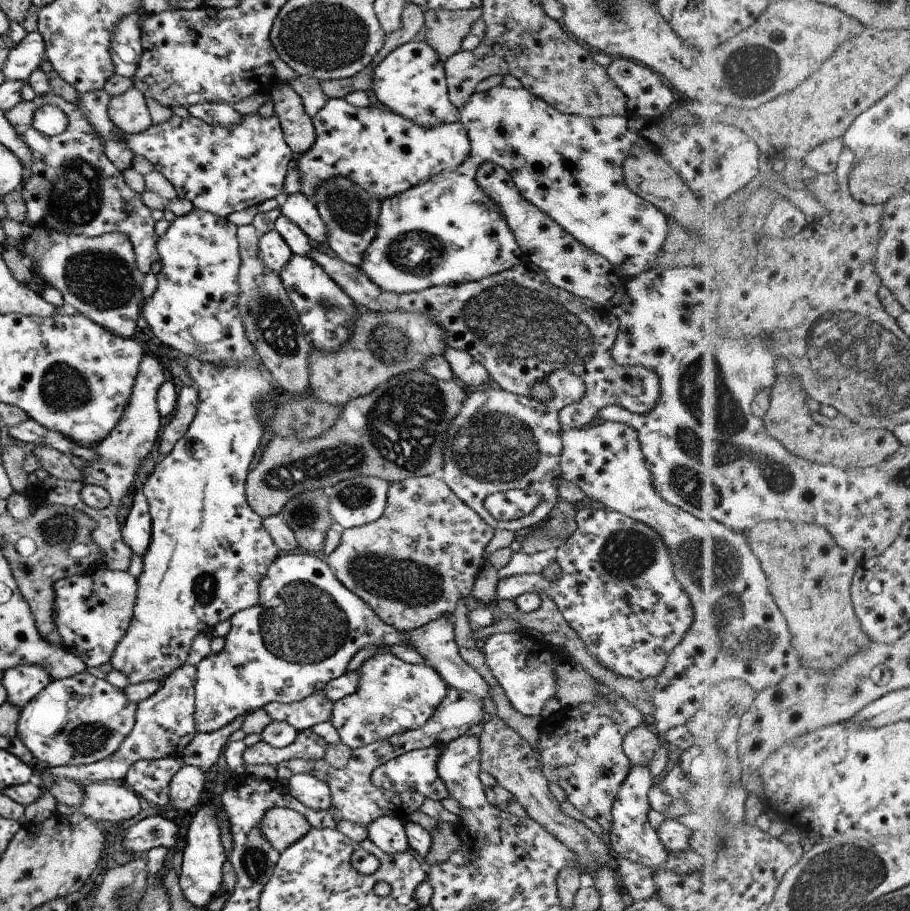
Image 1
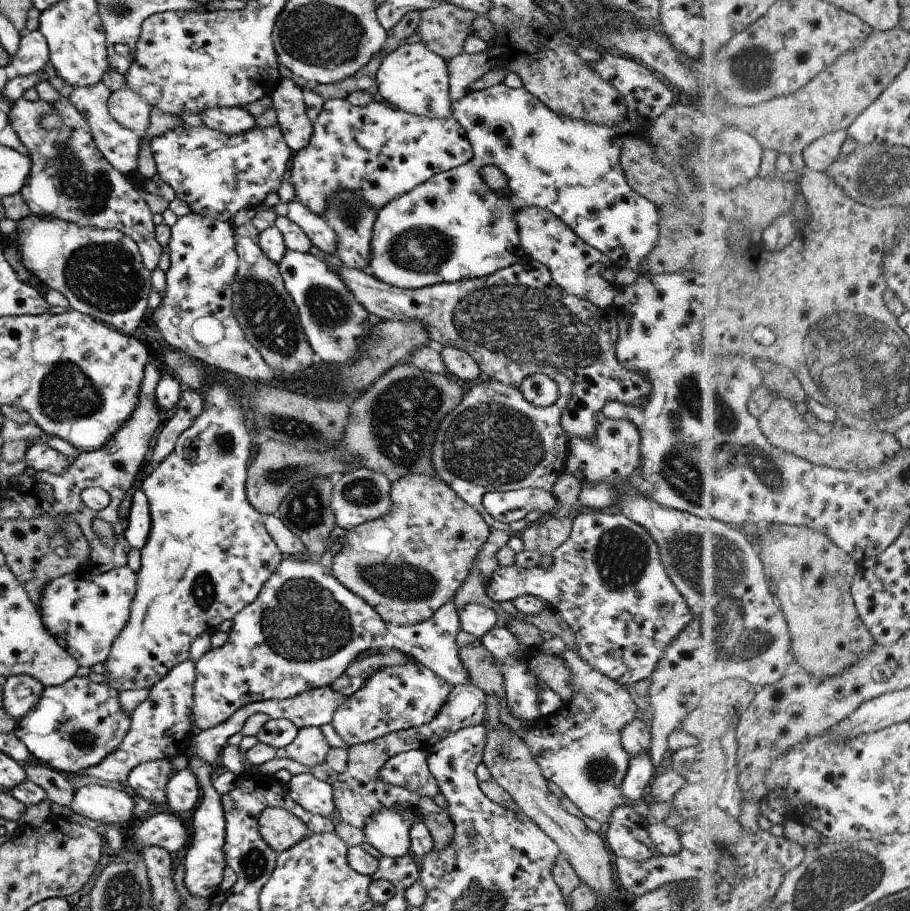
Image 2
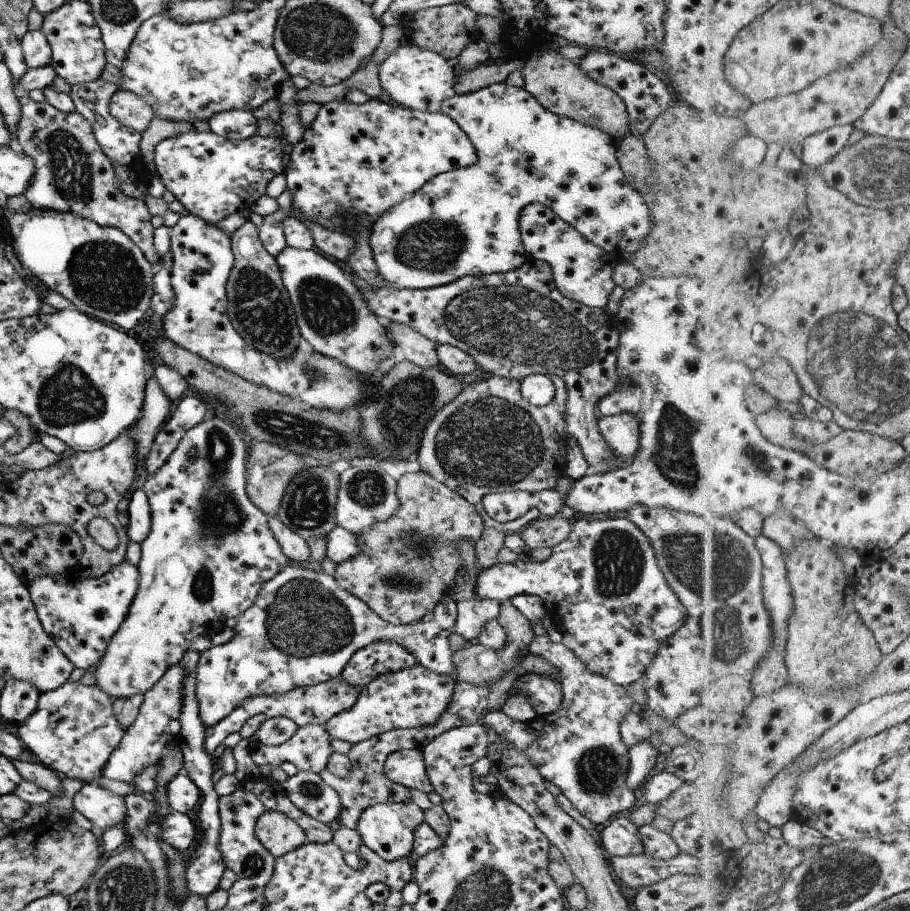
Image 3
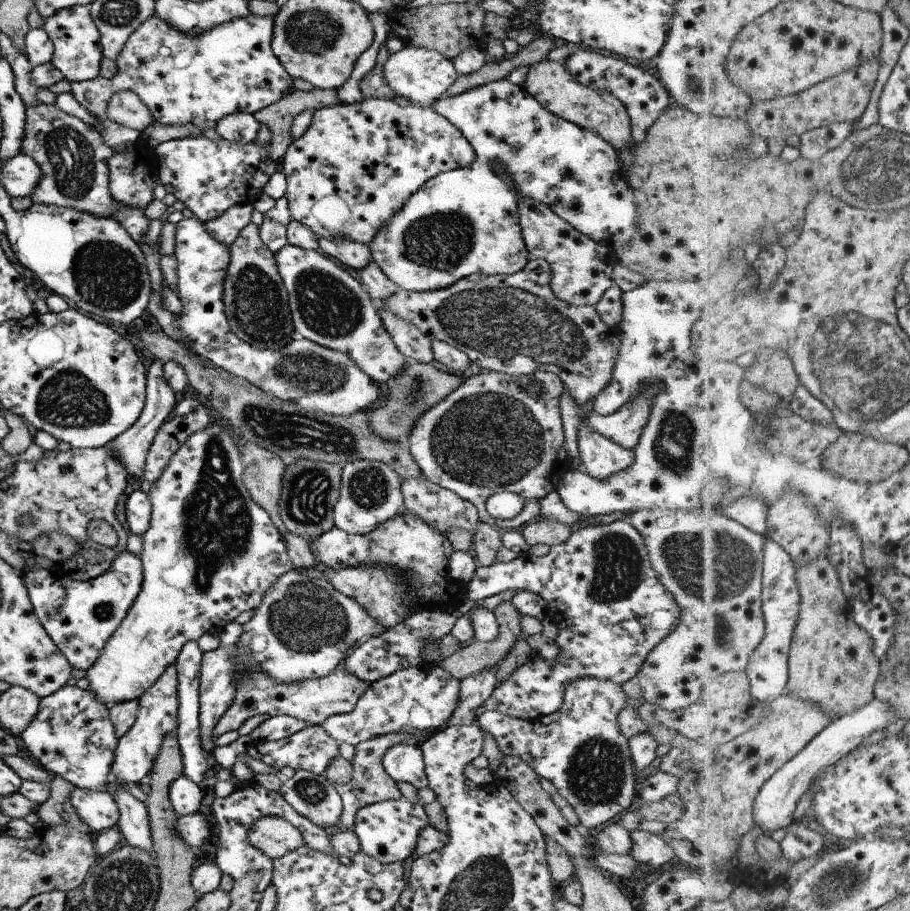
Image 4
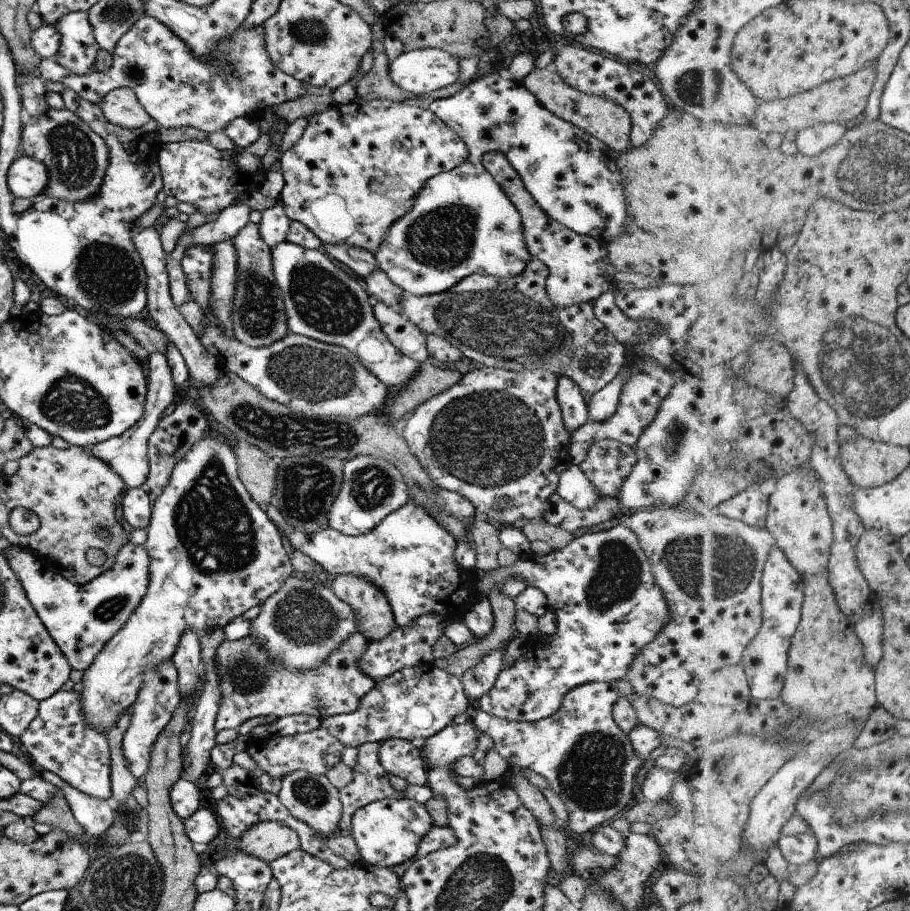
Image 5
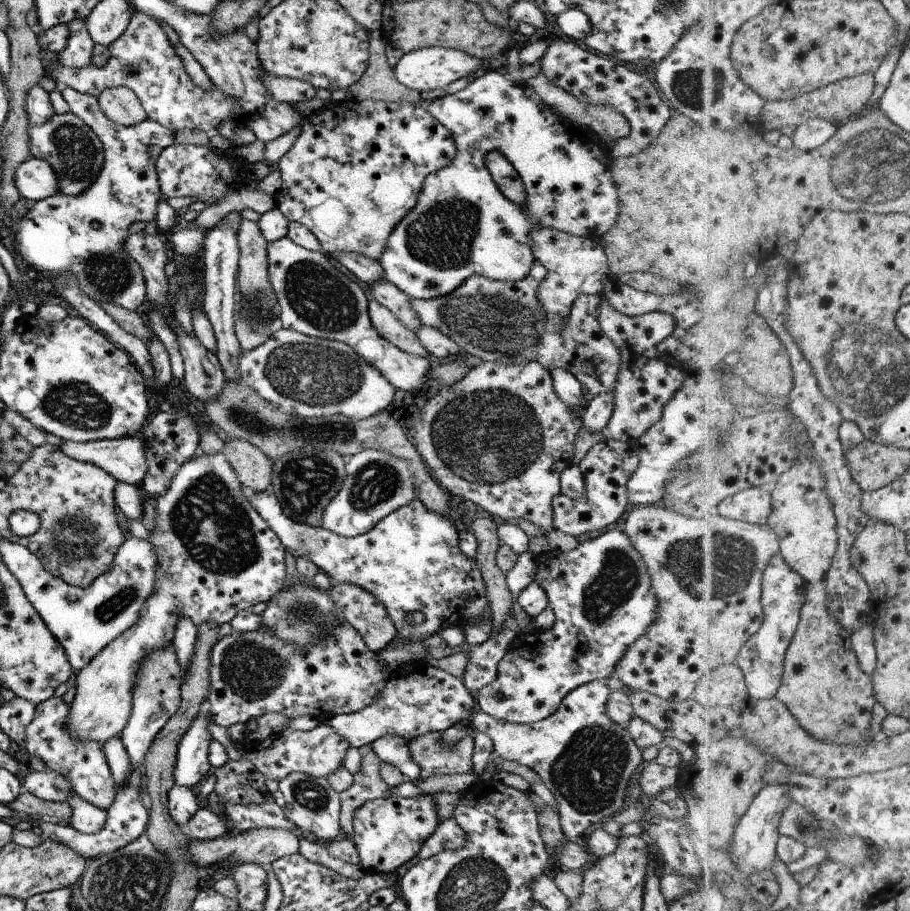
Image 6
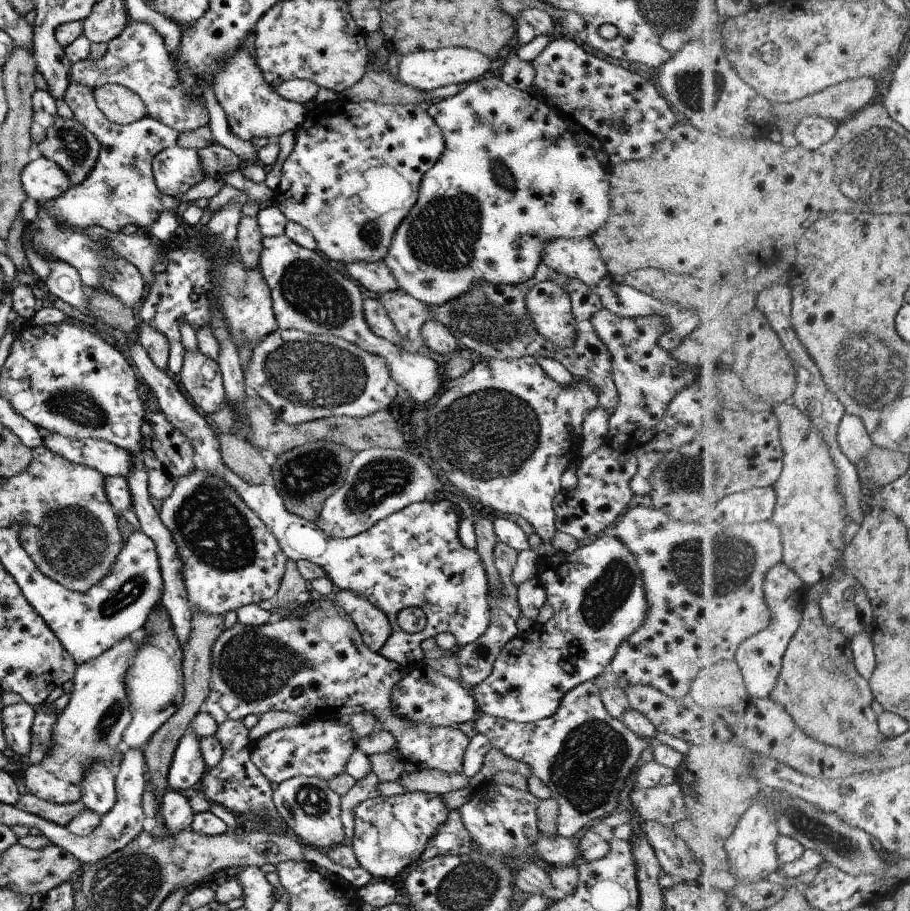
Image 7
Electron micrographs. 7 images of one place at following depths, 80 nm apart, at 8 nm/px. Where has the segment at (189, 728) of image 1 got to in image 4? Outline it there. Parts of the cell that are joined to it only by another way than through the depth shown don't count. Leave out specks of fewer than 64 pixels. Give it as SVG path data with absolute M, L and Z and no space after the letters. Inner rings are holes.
M168 664L159 678L138 698L135 720L127 732L118 738L108 774L110 780L121 779L125 783L137 783L149 772L163 735L177 726L178 696L176 691L176 666Z

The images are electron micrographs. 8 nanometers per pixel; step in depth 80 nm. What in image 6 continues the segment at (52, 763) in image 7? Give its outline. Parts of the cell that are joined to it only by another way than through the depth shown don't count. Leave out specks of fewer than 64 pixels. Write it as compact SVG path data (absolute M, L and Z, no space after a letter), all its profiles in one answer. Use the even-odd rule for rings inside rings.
M197 452L179 467L167 490L153 499L152 503L156 519L147 539L154 546L158 564L154 589L141 607L137 622L117 635L99 654L75 672L75 693L68 704L65 728L78 741L95 741L104 745L109 739L119 738L130 717L132 684L138 662L148 652L159 650L172 642L174 626L181 615L191 619L196 627L207 622L220 625L230 622L239 611L247 610L257 602L268 602L281 589L285 576L283 545L247 502L242 485L223 452L214 455ZM45 766L41 771L30 769L20 786L24 792L44 801L63 802L73 792L65 775L59 774Z

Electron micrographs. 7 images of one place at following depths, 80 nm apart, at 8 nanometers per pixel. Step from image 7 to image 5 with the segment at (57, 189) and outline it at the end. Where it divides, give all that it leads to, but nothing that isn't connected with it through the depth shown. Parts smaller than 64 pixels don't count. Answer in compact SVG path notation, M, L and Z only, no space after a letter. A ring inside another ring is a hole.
M21 156L13 159L4 178L5 189L9 190L13 197L37 200L44 192L48 174L42 162Z

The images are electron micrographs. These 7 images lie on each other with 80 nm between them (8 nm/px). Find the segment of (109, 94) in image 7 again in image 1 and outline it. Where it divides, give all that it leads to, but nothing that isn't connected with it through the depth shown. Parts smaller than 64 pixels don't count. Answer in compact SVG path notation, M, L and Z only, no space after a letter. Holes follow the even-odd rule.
M135 87L108 98L106 113L125 135L146 131L152 124L145 97Z

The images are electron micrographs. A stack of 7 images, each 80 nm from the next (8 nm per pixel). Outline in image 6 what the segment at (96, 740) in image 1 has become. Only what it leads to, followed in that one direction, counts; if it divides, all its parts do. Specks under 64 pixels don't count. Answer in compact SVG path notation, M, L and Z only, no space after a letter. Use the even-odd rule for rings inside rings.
M50 697L43 702L35 705L34 715L31 722L25 727L25 738L23 748L29 755L35 755L39 757L45 767L65 775L73 792L85 802L96 806L98 809L106 811L110 804L113 802L114 794L116 793L116 786L114 780L111 778L111 771L107 766L102 746L95 741L78 741L74 737L71 737L66 731L66 716L68 713L68 704L64 704L61 701L61 697Z

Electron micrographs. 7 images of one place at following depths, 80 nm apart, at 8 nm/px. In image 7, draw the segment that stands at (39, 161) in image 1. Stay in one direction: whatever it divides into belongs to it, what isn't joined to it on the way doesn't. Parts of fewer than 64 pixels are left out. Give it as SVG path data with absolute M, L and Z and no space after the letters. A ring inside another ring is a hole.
M57 115L53 124L47 128L44 139L36 144L41 157L52 160L70 180L70 188L82 182L93 168L99 152L99 143L95 137L75 119L63 119Z

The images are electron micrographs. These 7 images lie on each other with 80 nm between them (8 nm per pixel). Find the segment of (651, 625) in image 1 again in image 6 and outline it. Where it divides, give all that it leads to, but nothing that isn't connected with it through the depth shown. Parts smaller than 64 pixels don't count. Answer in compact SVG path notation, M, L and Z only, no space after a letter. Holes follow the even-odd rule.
M609 530L609 532L603 532L596 538L591 538L583 542L578 543L575 548L572 548L569 552L545 552L541 553L534 558L535 562L535 577L534 581L541 586L544 590L547 606L552 609L554 614L553 624L550 629L539 630L533 635L527 637L519 636L512 640L506 653L502 656L496 666L495 678L484 687L481 687L475 692L475 699L477 700L477 708L480 708L481 712L496 718L497 720L504 720L510 723L531 724L535 721L543 720L547 718L552 712L556 711L559 706L560 700L575 687L579 685L591 682L591 681L604 681L609 676L613 675L615 663L622 657L623 651L635 640L638 639L651 624L651 621L655 618L655 596L653 592L649 590L649 577L641 557L638 552L633 550L633 546L629 544L628 536L625 536L623 532L619 530Z

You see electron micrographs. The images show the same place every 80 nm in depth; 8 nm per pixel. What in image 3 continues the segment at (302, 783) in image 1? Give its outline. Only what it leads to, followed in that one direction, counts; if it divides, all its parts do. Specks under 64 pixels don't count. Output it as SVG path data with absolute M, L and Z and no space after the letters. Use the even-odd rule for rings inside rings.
M297 771L281 785L287 800L304 815L326 825L339 817L339 796L318 774Z

